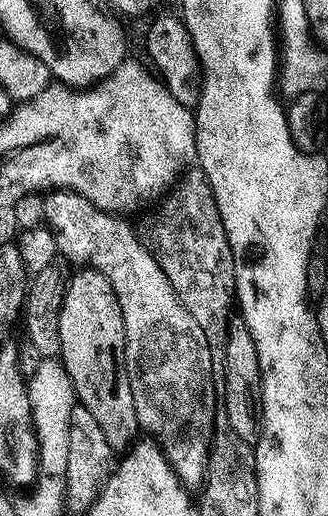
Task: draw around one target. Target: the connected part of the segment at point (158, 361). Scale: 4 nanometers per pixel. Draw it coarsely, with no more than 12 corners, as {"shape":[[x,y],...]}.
{"shape":[[44,197],[59,256],[114,287],[140,426],[185,486],[218,385],[202,327],[123,216]]}

